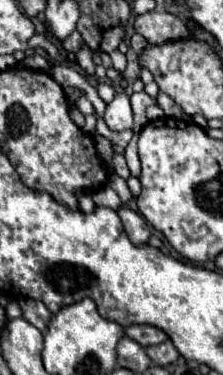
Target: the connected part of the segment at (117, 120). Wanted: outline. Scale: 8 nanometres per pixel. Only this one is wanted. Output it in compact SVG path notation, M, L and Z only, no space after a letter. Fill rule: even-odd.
M119 92L111 104L107 104L105 110L105 122L113 132L121 132L121 130L131 130L133 128L133 112L131 112L131 104L129 104L129 96Z

